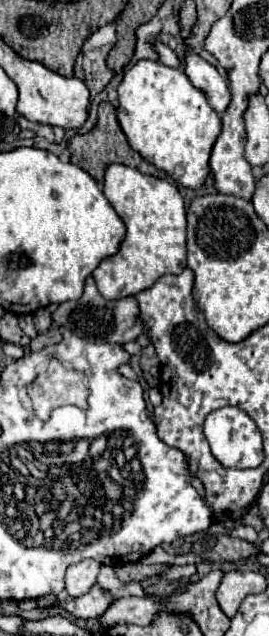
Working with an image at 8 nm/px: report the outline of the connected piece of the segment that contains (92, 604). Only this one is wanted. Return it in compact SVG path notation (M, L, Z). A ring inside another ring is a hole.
M95 584L85 596L79 596L71 602L63 602L61 606L79 618L97 618L99 614L103 614L103 610L107 610L109 604L111 604L111 592Z

